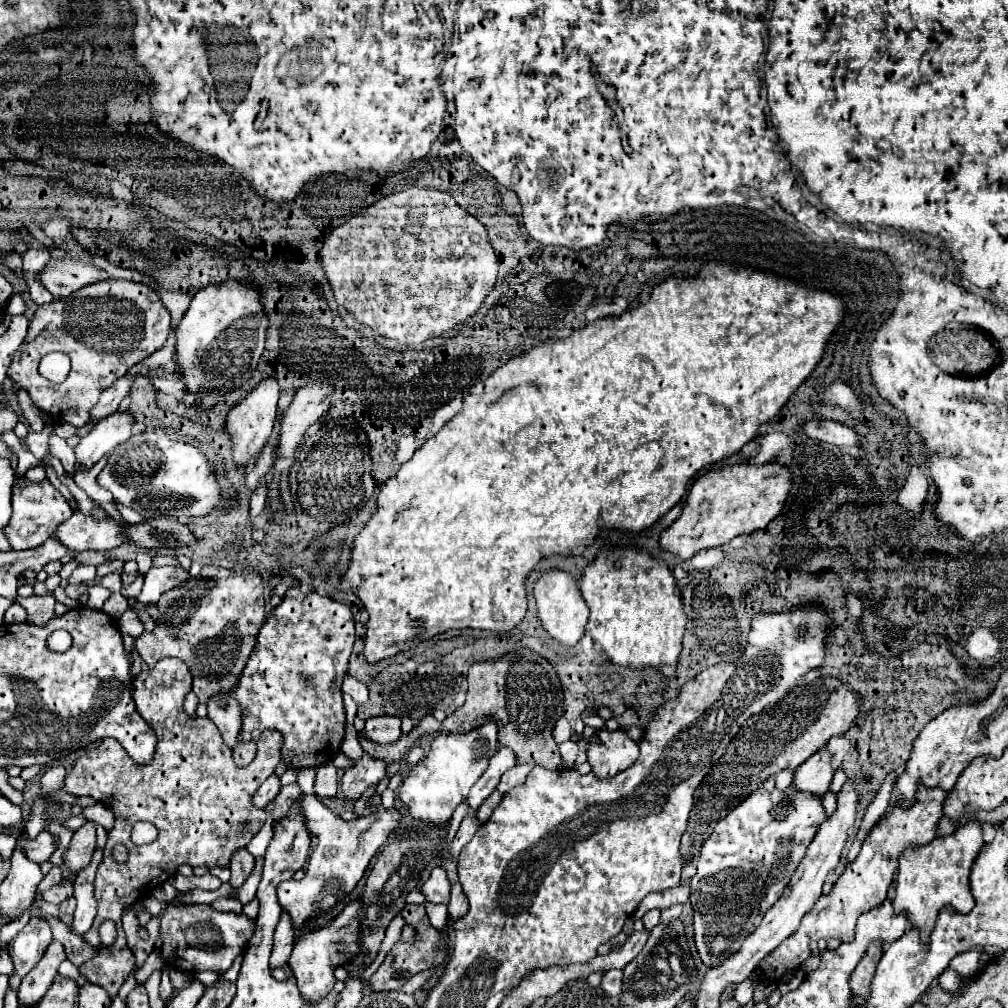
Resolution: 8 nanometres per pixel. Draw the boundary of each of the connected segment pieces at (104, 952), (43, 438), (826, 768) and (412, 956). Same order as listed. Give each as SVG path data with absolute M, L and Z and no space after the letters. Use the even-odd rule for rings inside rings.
M162 659L156 663L154 669L146 669L142 673L138 673L132 679L132 699L136 703L138 713L142 715L142 719L154 729L158 743L156 743L156 753L152 757L150 763L146 765L138 765L132 761L132 757L126 753L126 749L122 749L120 743L116 743L116 739L102 739L98 743L96 749L84 753L74 767L70 769L68 777L66 777L66 791L72 795L90 795L94 799L98 799L100 803L106 803L116 817L114 829L108 831L108 843L104 847L104 857L98 865L96 871L96 879L94 879L94 897L98 901L98 915L94 919L92 929L84 935L84 941L88 941L90 945L94 945L98 949L98 957L94 961L98 963L84 963L80 965L80 971L88 977L90 983L102 985L110 997L114 997L120 989L120 985L126 981L128 973L134 967L134 955L132 951L126 947L126 937L122 931L122 923L120 923L120 915L124 911L124 907L132 905L134 901L142 899L146 895L146 891L162 885L168 877L174 877L176 869L184 863L198 867L228 867L228 857L240 849L240 845L246 845L252 837L252 833L256 833L266 819L264 809L258 809L252 803L252 797L256 793L256 789L264 783L264 779L268 775L274 773L276 765L280 763L280 747L282 747L282 737L276 731L264 731L262 737L258 739L258 753L254 757L254 761L248 767L238 767L232 759L230 747L224 745L220 731L216 729L216 725L210 719L198 719L192 717L184 711L184 697L186 693L192 689L192 673L188 669L188 665L180 659ZM136 821L148 821L152 825L158 827L158 839L150 845L134 845L130 843L130 831L132 825ZM116 843L122 843L128 847L128 861L124 865L118 865L112 859L112 849ZM104 921L114 921L116 923L116 941L110 945L104 945L100 941L100 925Z
M46 425L42 431L30 431L26 435L26 445L34 453L34 457L42 459L48 453L48 439L54 433L54 425Z
M822 747L808 761L804 761L804 765L800 765L796 769L794 785L798 789L810 791L810 793L820 793L820 797L824 797L824 793L828 791L828 787L832 783L832 777L834 777L832 755L826 747Z
M406 905L402 909L402 915L406 919L406 923L414 925L416 931L418 931L418 937L414 941L398 941L392 951L388 953L388 957L384 959L384 963L380 965L378 973L372 975L370 979L370 985L376 989L376 991L388 991L388 989L402 989L402 985L418 971L424 971L428 967L444 967L446 963L446 957L448 957L448 947L442 947L440 941L440 933L430 925L428 921L428 915L424 911L424 905Z

